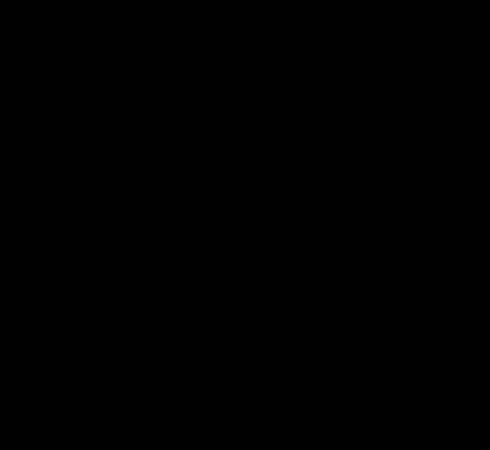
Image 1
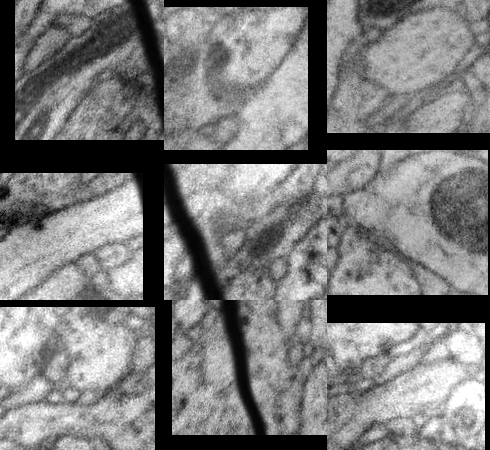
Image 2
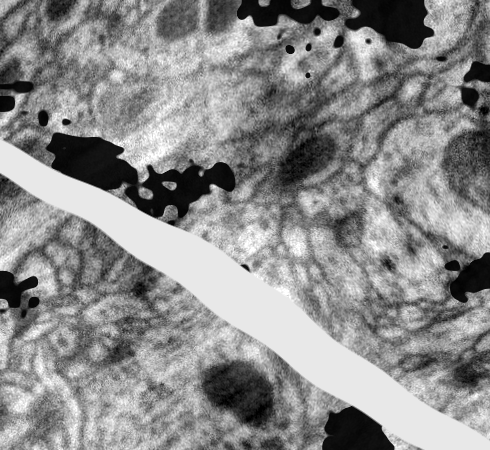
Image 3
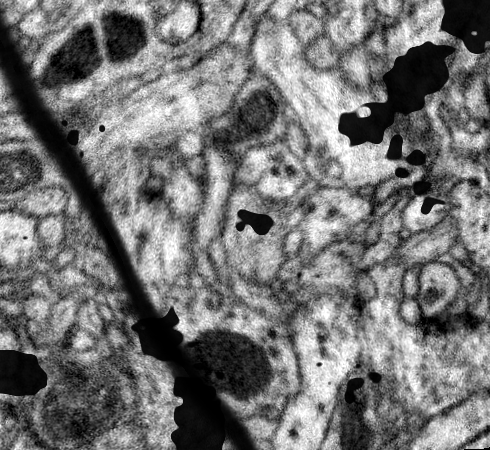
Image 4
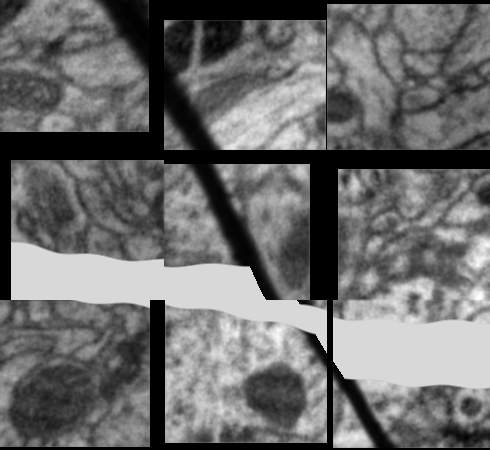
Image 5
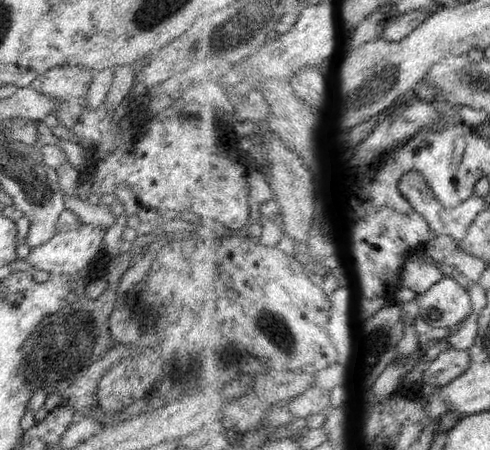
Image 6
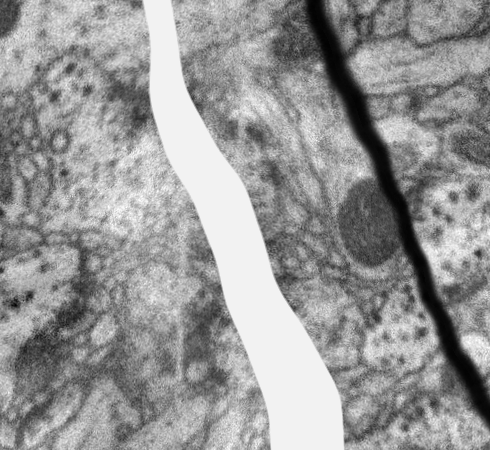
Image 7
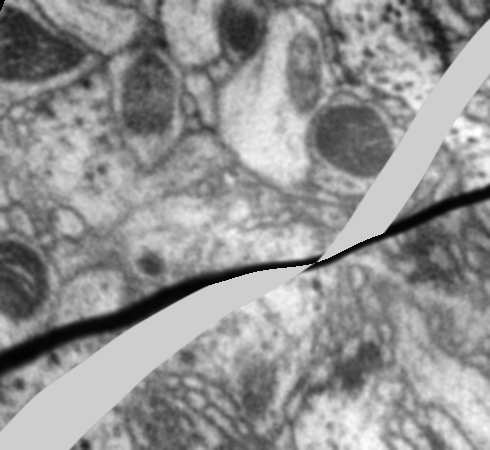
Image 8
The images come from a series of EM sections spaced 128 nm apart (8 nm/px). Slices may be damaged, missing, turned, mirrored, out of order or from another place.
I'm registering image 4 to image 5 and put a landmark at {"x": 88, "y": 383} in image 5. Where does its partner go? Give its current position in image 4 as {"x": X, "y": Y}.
{"x": 113, "y": 373}

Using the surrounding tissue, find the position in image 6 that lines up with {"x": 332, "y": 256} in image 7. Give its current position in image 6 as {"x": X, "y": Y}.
{"x": 290, "y": 240}

